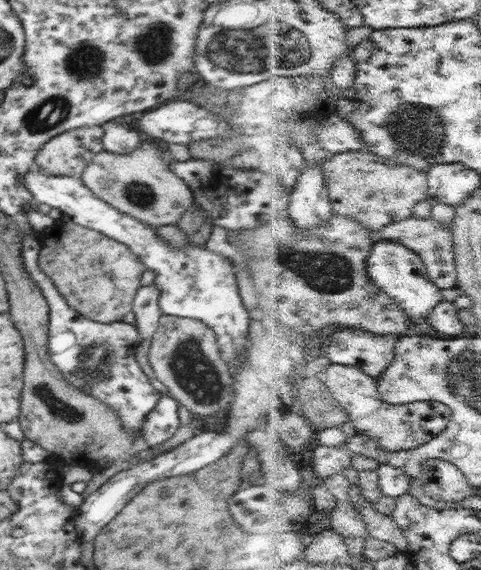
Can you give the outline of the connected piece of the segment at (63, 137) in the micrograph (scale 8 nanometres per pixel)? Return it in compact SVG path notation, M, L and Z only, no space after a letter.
M85 126L75 130L67 130L55 138L51 138L41 150L39 150L34 169L41 172L47 171L53 176L80 176L83 170L93 160L95 154L103 152L103 129L100 126Z

